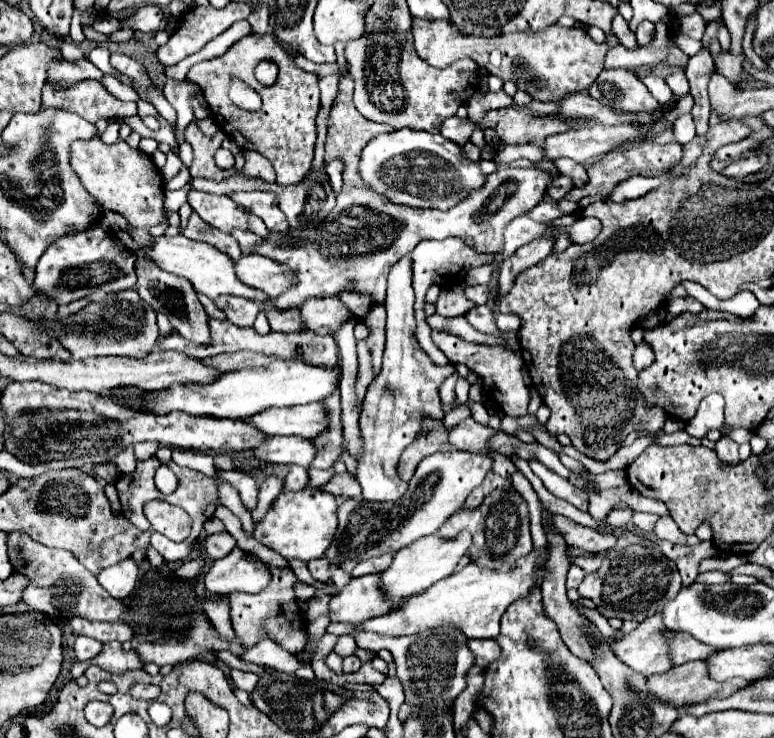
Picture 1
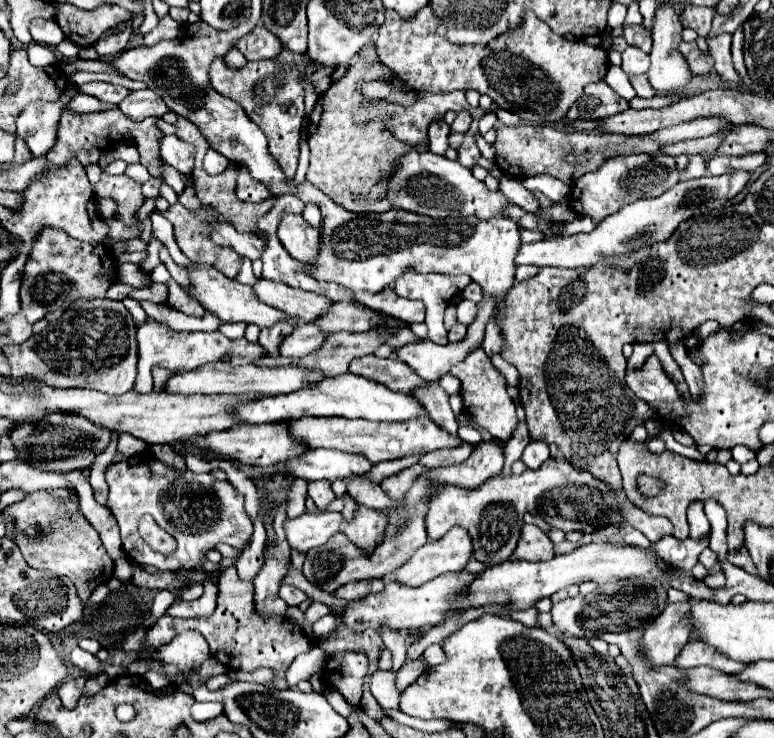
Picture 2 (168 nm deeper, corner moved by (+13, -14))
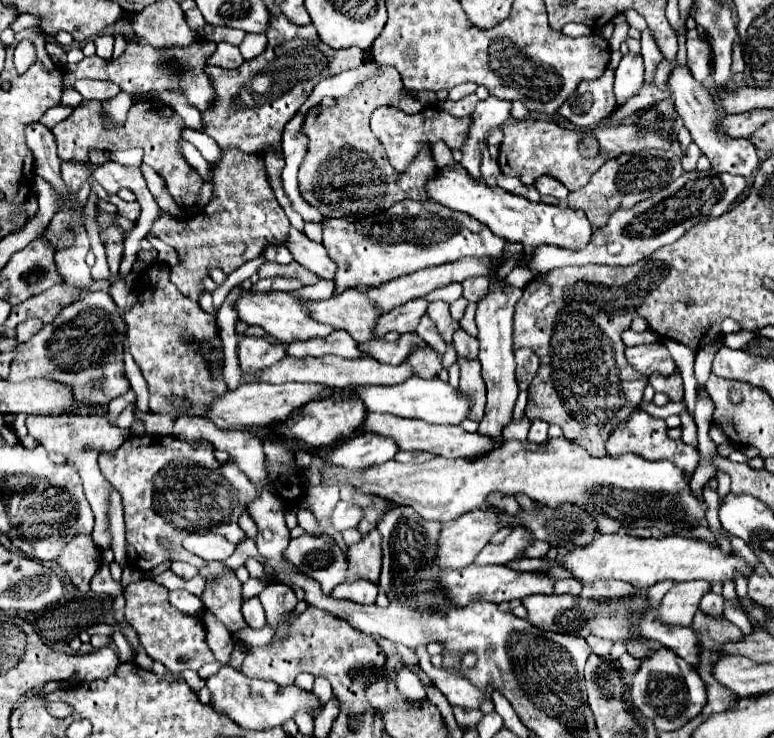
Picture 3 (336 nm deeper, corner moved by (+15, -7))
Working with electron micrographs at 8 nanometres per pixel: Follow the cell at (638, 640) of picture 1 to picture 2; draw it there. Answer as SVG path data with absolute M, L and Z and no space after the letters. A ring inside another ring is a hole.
M691 600L667 604L657 620L643 634L643 650L653 666L673 664L683 644L691 640L691 628L687 628L687 612Z

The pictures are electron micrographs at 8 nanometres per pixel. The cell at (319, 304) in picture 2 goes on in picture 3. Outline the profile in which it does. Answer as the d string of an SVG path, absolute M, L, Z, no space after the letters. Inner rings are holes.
M347 289L341 295L333 295L329 299L321 299L321 301L301 299L301 301L317 323L343 329L357 343L365 343L373 339L373 321L377 321L381 313L373 309L371 301L361 291Z

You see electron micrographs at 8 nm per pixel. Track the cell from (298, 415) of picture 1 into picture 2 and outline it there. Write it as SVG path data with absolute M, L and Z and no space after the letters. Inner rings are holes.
M419 416L407 422L371 422L371 420L349 420L349 418L307 418L293 420L289 432L295 438L307 440L309 448L337 448L343 452L355 452L367 456L373 464L383 460L395 460L411 454L427 454L441 448L457 448L463 440L451 436L439 428L429 416Z

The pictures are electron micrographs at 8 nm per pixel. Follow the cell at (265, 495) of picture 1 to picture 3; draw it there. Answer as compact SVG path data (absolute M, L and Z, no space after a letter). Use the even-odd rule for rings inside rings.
M171 591L169 593L169 603L173 607L177 607L179 611L193 615L193 617L201 617L203 609L201 609L201 599L189 591Z

